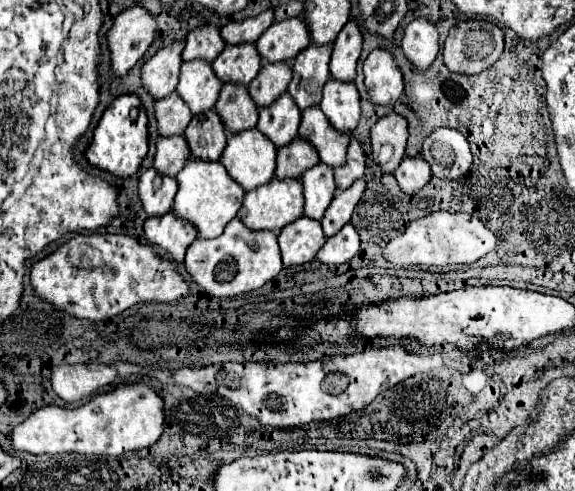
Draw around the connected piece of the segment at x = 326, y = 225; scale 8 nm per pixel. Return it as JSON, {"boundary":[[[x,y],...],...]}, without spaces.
{"boundary":[[[360,178],[350,188],[346,188],[344,192],[338,192],[334,196],[334,200],[330,202],[330,206],[322,218],[322,228],[324,228],[326,236],[334,236],[350,220],[354,206],[362,198],[364,188],[366,188],[366,182],[364,182],[364,178]]]}

